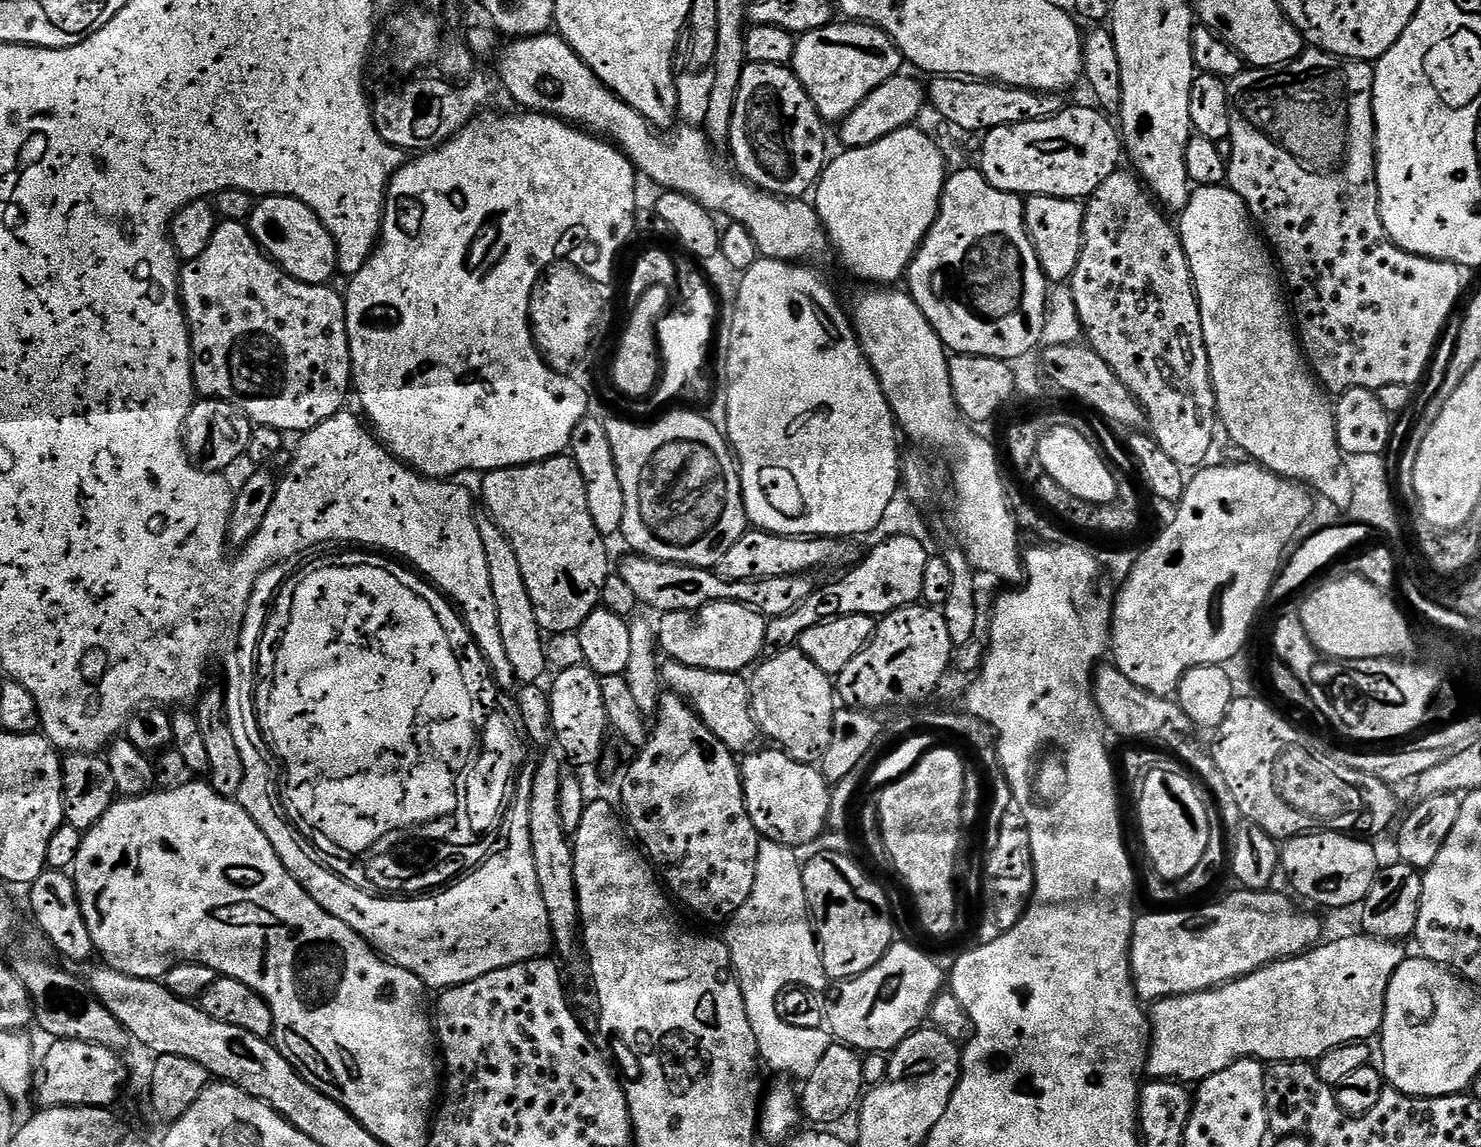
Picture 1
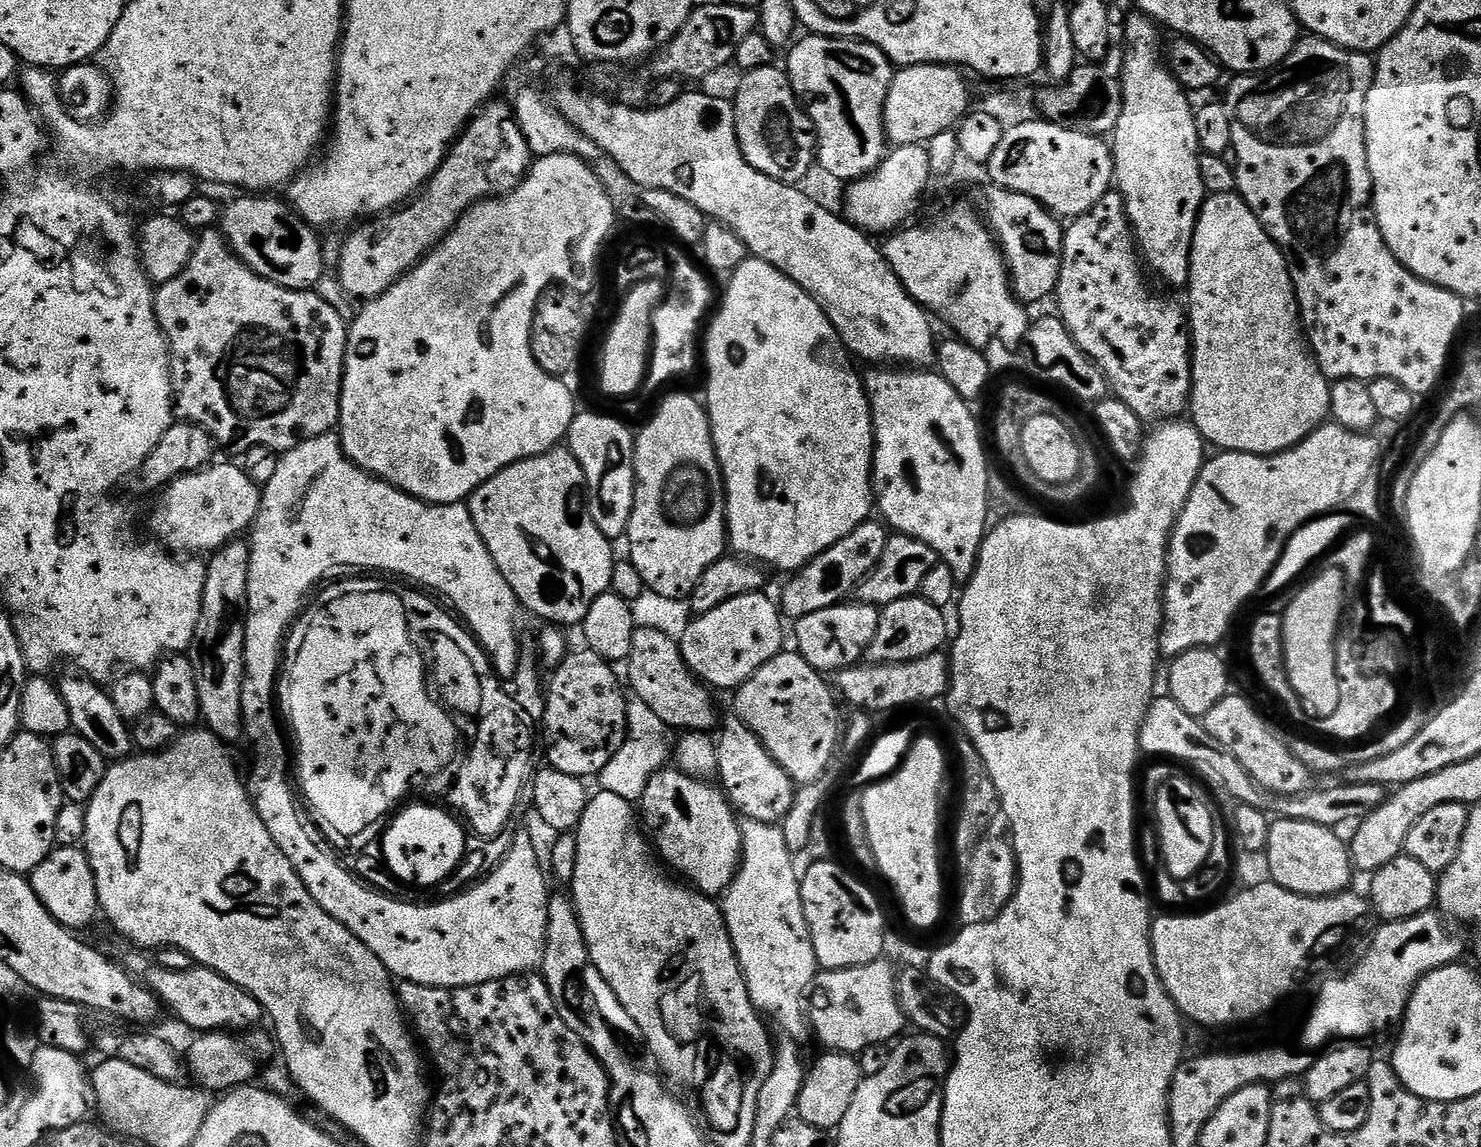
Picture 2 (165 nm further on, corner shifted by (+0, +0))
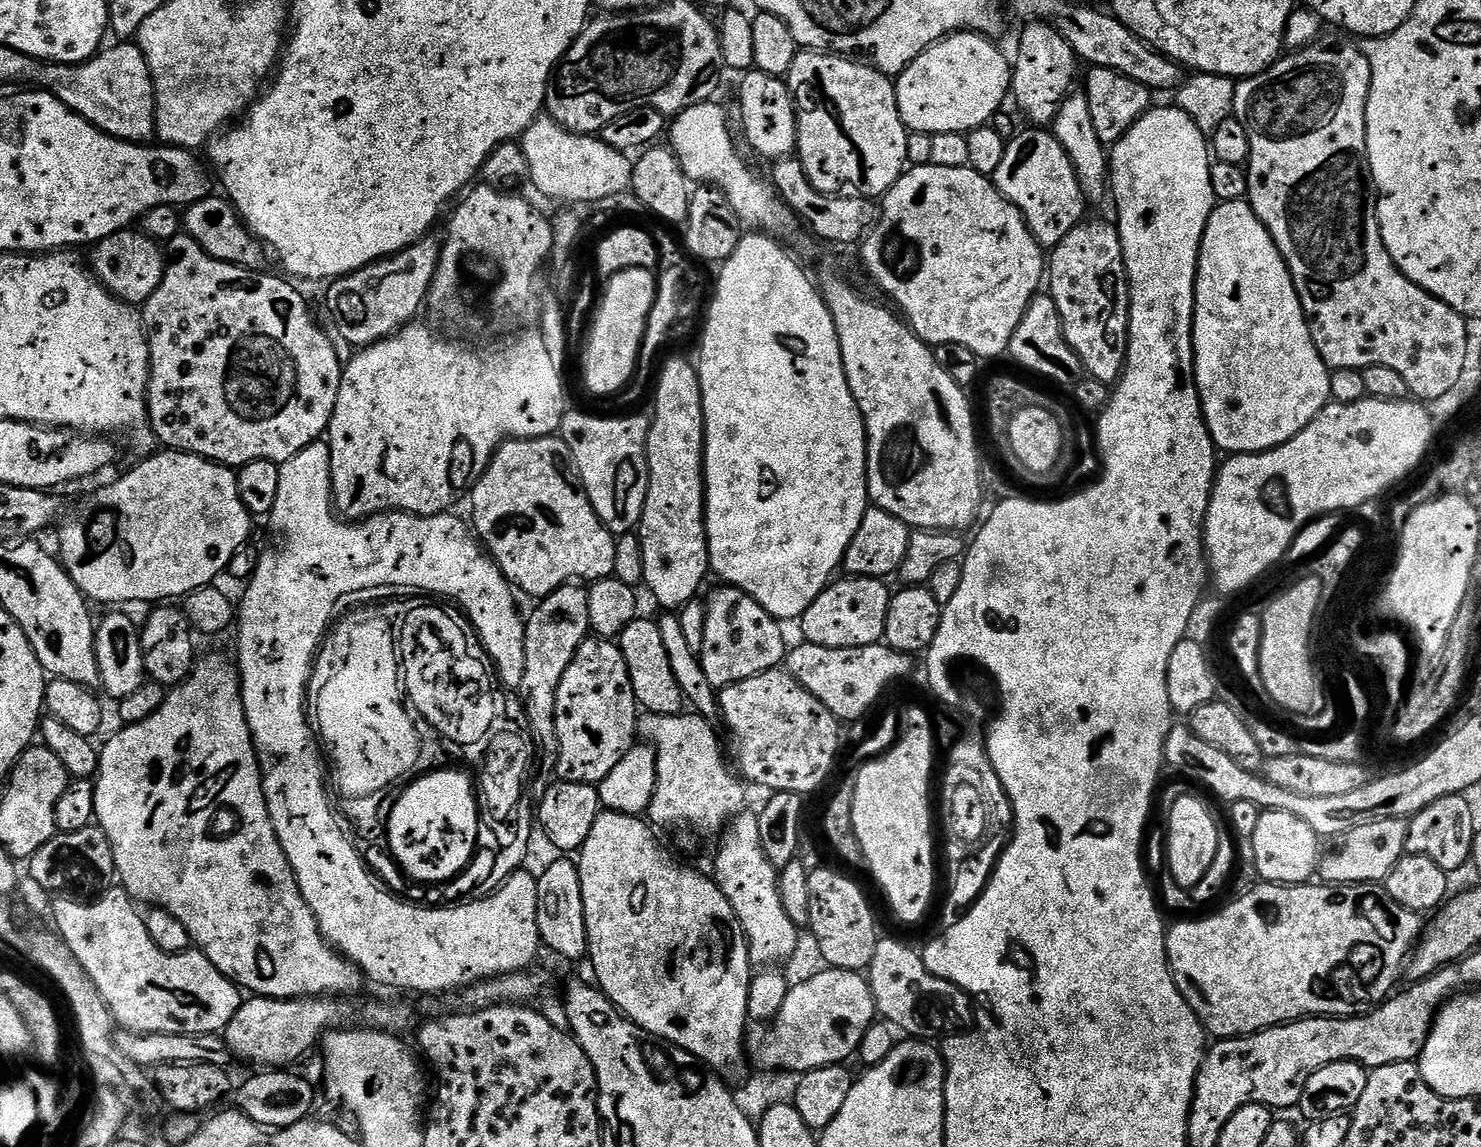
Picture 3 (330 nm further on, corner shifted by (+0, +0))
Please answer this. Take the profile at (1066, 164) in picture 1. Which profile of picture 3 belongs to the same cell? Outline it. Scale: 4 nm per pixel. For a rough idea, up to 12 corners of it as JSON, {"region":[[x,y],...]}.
{"region":[[1051,131],[1007,141],[996,189],[1051,250],[1086,197]]}

